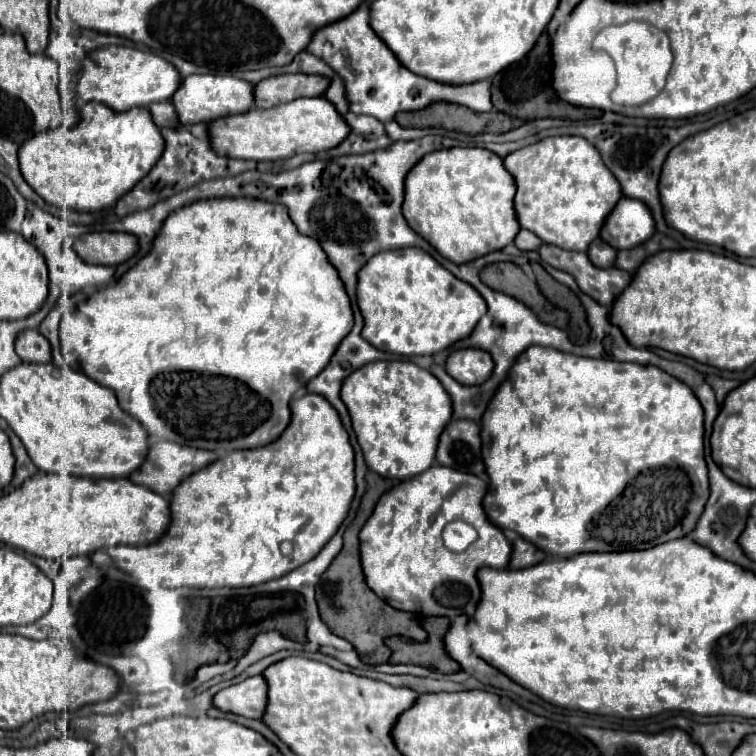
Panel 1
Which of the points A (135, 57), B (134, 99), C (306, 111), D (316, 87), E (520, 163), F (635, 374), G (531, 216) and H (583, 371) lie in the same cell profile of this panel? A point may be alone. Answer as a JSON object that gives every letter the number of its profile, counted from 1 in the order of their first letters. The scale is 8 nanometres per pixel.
{"A":1,"B":1,"C":2,"D":3,"E":4,"F":5,"G":4,"H":5}

